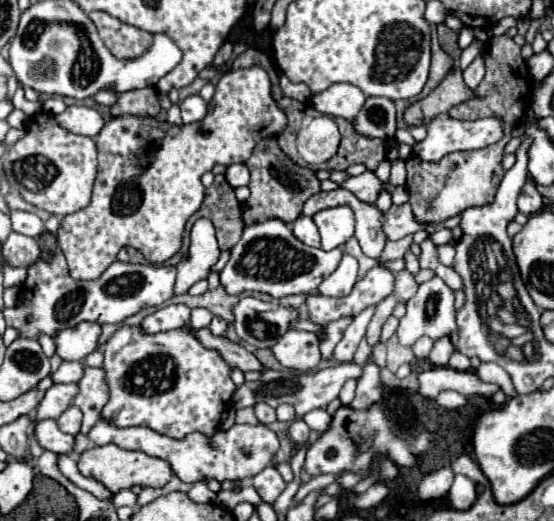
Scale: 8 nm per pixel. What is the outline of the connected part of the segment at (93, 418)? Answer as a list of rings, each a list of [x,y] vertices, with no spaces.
[[[85,366],[85,374],[79,380],[79,394],[75,396],[73,404],[77,404],[83,412],[83,426],[81,426],[81,434],[89,434],[89,428],[93,428],[93,424],[99,420],[101,416],[101,408],[107,402],[107,386],[103,384],[103,376],[105,372],[101,368],[91,368]]]

